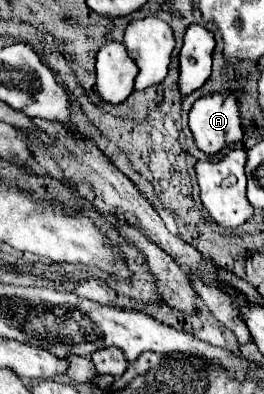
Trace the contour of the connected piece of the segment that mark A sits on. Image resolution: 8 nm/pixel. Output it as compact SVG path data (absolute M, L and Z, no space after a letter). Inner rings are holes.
M212 93L198 99L188 113L188 127L198 149L206 155L242 141L240 109L232 93Z

